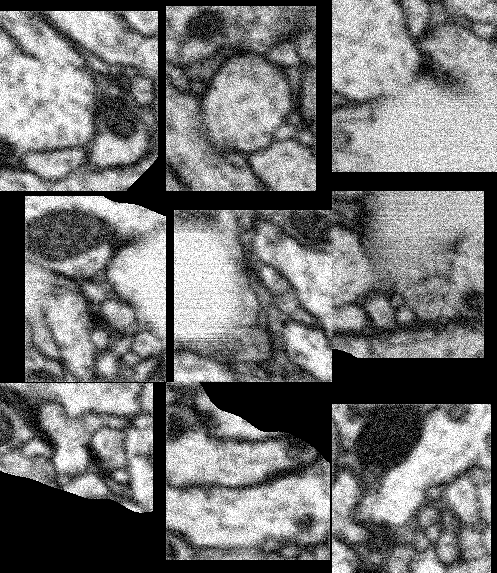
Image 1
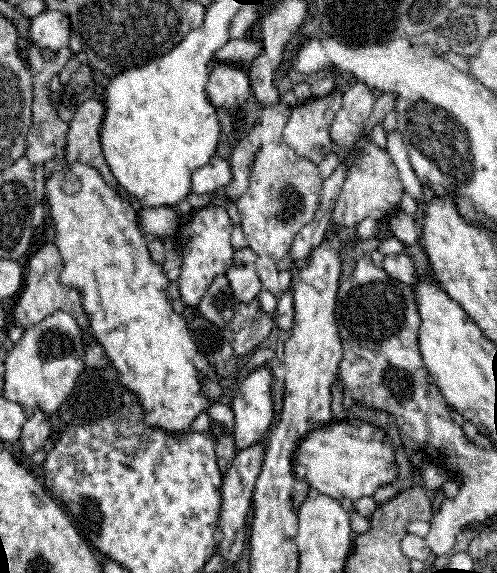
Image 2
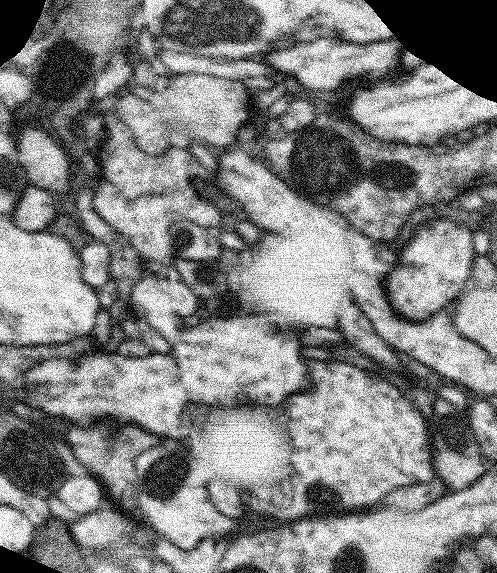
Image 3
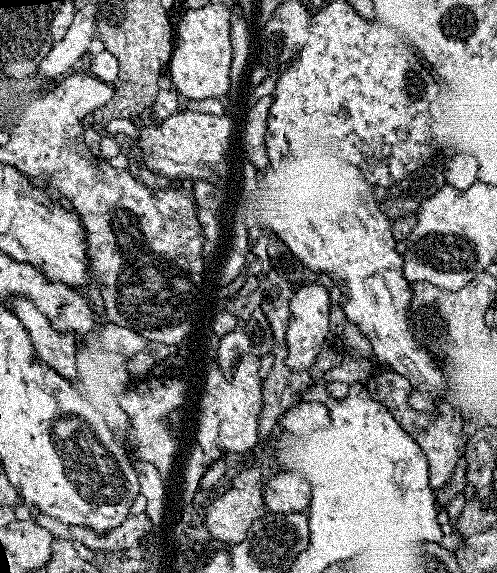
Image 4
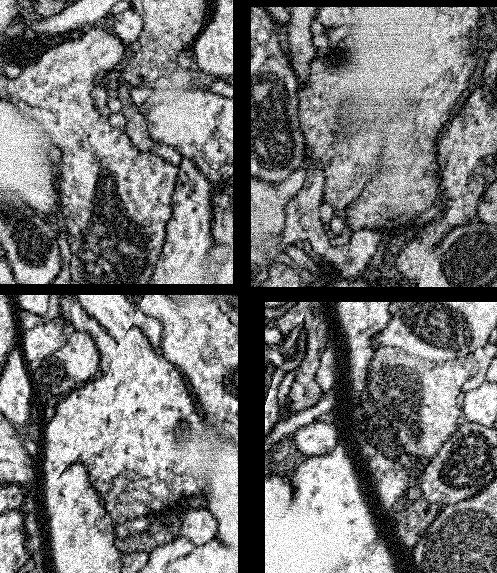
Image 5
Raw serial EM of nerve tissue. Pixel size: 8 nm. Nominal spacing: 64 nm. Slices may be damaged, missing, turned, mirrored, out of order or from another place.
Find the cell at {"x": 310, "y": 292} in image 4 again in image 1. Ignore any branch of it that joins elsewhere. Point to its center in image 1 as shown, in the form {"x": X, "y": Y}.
{"x": 460, "y": 58}

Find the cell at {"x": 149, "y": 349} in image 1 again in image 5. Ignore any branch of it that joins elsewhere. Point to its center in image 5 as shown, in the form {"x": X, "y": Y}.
{"x": 333, "y": 13}

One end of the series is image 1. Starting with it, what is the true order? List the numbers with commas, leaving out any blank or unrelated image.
1, 2, 3, 4, 5

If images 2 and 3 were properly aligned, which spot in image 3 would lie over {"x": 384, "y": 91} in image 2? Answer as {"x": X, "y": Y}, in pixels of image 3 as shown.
{"x": 138, "y": 85}

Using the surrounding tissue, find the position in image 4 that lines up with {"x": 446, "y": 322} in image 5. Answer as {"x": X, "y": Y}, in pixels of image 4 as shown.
{"x": 454, "y": 250}

